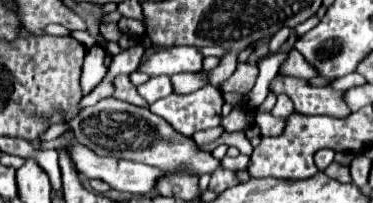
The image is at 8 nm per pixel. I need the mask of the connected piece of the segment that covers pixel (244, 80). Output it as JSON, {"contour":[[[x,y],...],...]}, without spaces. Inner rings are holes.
{"contour":[[[237,64],[235,74],[233,74],[225,84],[221,84],[221,90],[223,90],[223,92],[247,94],[247,92],[251,92],[251,88],[255,86],[257,74],[259,74],[257,66],[253,66],[253,64]]]}

